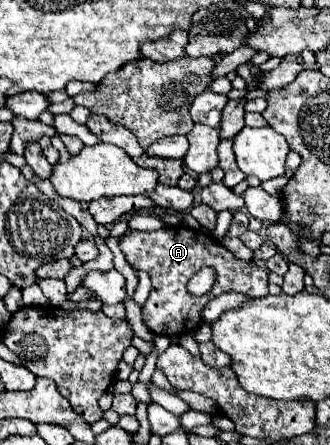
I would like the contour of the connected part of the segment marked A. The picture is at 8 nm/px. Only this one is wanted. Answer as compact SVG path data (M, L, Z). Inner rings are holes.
M184 225L160 231L136 231L128 227L126 233L120 237L120 249L134 269L146 271L152 279L152 293L146 305L142 307L144 323L152 333L178 337L196 331L202 323L202 309L206 307L206 303L226 291L238 291L250 297L268 295L268 269L258 267L256 263L236 259L224 245L220 245L214 237L210 237L204 231L194 231ZM202 265L214 267L218 279L210 293L196 297L188 293L186 283Z

